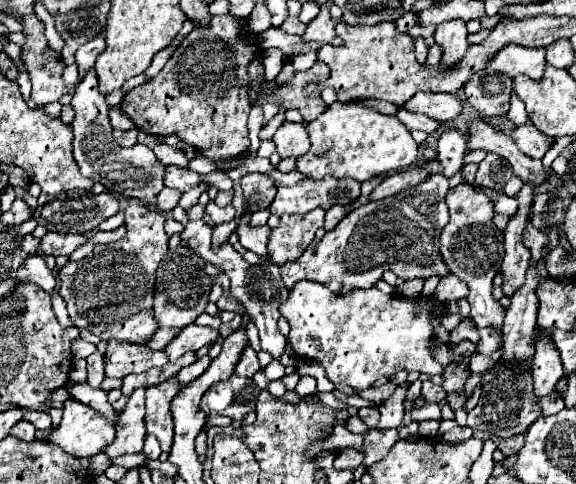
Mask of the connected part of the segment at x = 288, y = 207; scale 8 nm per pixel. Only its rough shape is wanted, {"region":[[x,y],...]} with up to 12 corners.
{"region":[[268,173],[274,215],[302,215],[360,197],[354,179]]}

